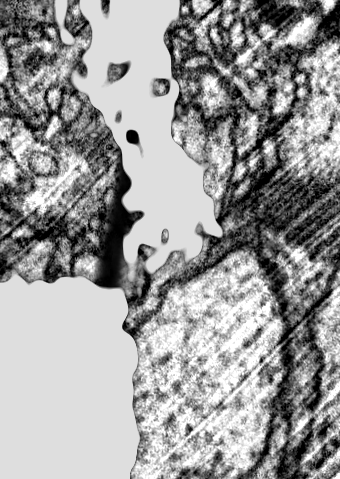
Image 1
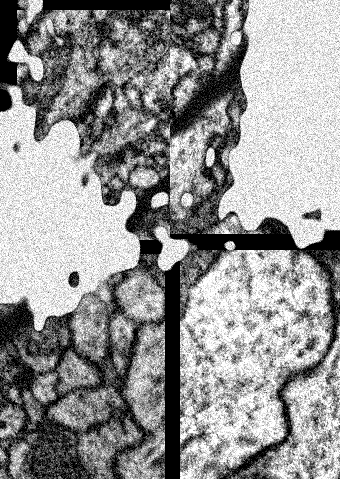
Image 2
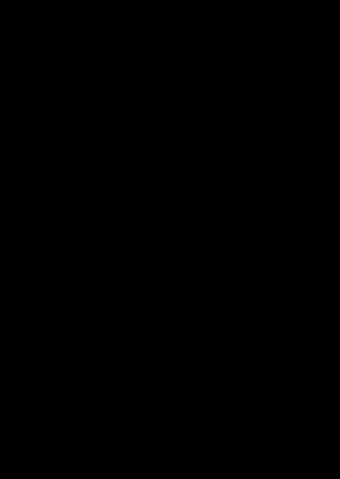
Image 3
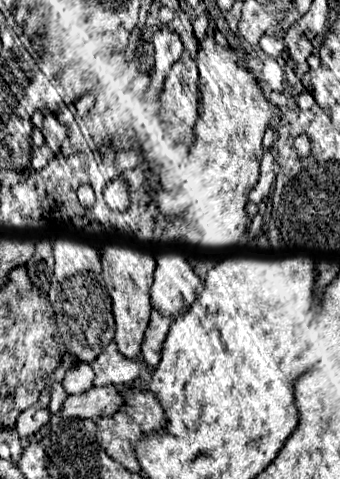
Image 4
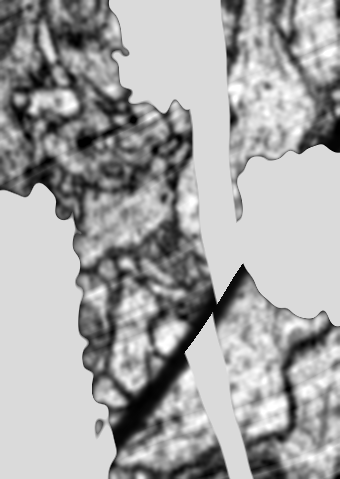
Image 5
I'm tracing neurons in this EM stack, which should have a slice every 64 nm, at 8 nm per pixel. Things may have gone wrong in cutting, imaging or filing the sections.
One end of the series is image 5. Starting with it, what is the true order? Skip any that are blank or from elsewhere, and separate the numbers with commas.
5, 2, 4, 1

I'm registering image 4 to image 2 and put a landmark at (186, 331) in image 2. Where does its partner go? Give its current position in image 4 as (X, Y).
(204, 317)

